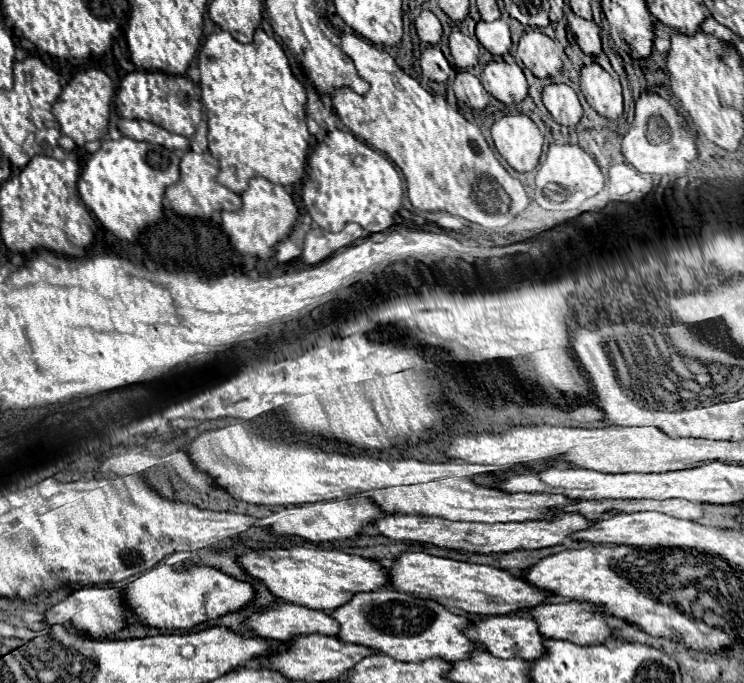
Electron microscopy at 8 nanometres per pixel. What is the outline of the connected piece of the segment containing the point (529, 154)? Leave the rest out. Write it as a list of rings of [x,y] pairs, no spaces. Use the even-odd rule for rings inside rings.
[[[506,114],[492,124],[492,140],[500,156],[516,172],[532,172],[538,166],[544,136],[524,114]]]

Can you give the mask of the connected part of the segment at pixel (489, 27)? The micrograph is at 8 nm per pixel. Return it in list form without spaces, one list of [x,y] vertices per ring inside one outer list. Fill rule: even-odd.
[[[502,20],[478,22],[476,24],[476,38],[492,54],[504,54],[510,48],[510,30]]]

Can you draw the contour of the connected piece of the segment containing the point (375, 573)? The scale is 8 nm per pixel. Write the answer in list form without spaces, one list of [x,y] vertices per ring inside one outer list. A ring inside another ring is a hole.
[[[294,546],[286,550],[250,550],[240,556],[240,564],[250,576],[262,580],[280,600],[324,612],[334,612],[336,608],[348,604],[358,592],[374,592],[390,586],[390,572],[382,564],[358,554],[346,554],[342,550],[306,546]]]

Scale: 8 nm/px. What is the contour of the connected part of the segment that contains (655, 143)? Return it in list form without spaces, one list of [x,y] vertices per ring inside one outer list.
[[[642,94],[636,102],[636,118],[622,140],[624,158],[638,172],[644,172],[644,174],[684,176],[688,170],[688,164],[696,158],[696,152],[698,150],[696,150],[694,138],[682,126],[682,120],[672,108],[672,104],[660,98],[658,94]]]

